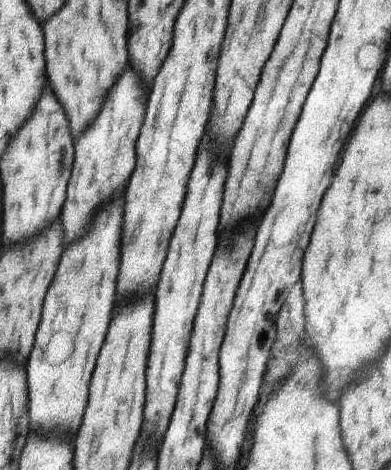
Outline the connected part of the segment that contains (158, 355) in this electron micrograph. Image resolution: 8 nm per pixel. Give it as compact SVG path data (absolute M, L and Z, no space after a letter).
M211 127L205 131L197 153L196 167L188 185L181 219L169 245L169 253L161 271L157 289L156 320L153 321L153 345L149 353L148 403L141 435L162 445L177 406L185 363L189 355L196 317L204 296L208 271L216 256L220 239L221 211L224 208L225 184L229 181L231 153L225 155Z

